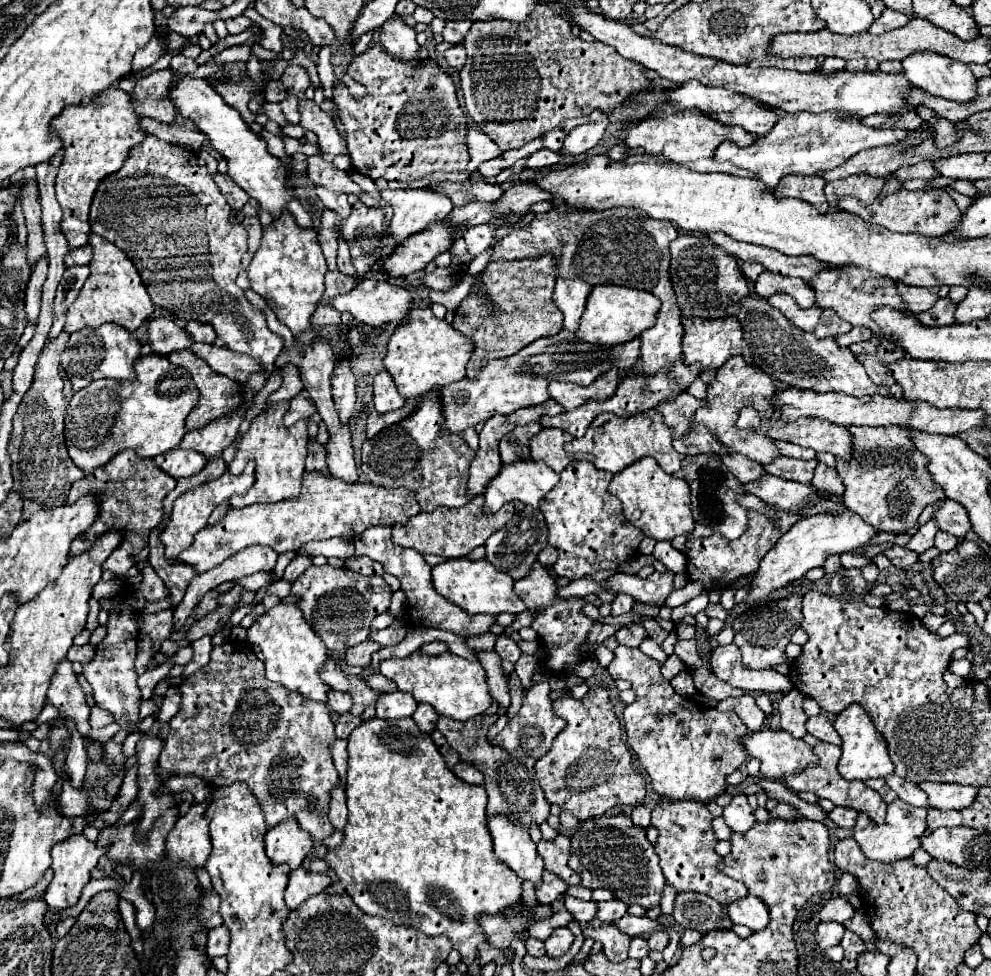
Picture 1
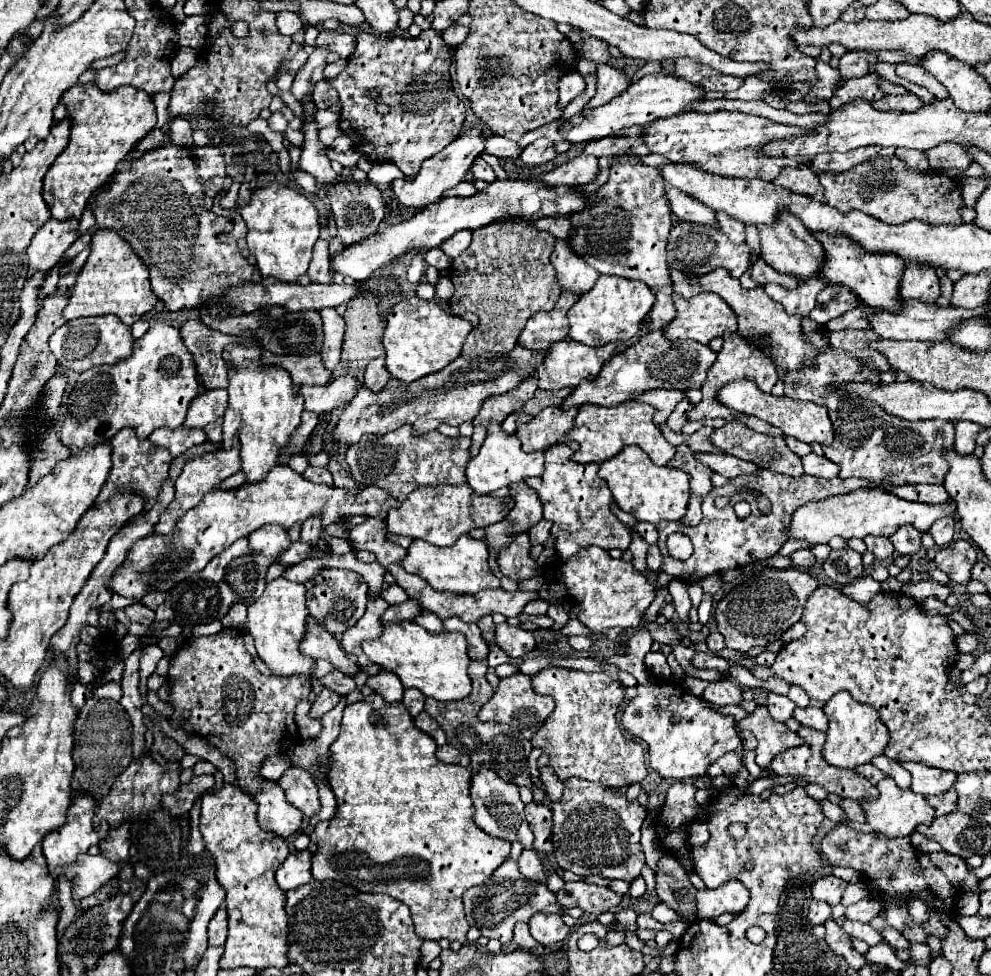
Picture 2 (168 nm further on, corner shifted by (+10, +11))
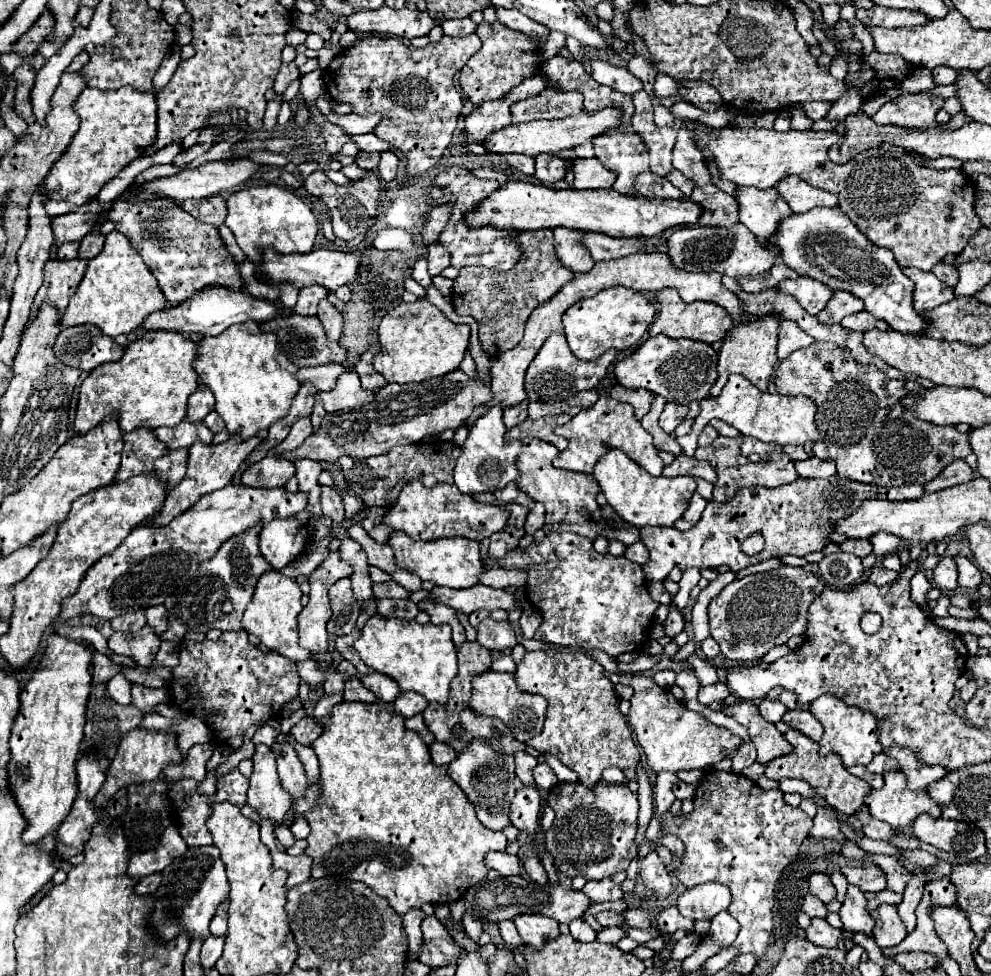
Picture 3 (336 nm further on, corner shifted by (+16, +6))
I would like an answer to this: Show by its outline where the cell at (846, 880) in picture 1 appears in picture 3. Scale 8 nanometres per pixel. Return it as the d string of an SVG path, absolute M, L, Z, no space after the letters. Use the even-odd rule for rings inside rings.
M848 885L846 899L842 903L842 909L838 911L846 931L850 931L850 933L872 933L874 919L866 911L866 903L868 903L866 895L856 885Z

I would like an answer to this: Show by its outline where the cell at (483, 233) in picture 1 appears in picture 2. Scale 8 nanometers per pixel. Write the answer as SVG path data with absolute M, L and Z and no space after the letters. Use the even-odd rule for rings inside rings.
M466 230L456 232L450 240L446 240L446 242L440 244L440 250L444 254L448 254L450 258L456 258L456 256L460 256L470 246L470 236L472 236L472 232L466 232Z

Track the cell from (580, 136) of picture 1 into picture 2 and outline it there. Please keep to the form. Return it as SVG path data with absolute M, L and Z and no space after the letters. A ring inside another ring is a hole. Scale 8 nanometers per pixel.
M598 64L596 66L596 76L598 76L598 92L586 108L602 106L630 86L630 80L626 78L626 74L618 68L612 68L610 64Z

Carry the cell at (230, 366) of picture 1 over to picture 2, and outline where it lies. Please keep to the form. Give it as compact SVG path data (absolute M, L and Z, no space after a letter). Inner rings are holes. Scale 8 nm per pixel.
M264 350L262 362L280 366L290 372L294 384L328 384L332 380L332 372L324 368L324 362L318 354L314 356L274 356Z

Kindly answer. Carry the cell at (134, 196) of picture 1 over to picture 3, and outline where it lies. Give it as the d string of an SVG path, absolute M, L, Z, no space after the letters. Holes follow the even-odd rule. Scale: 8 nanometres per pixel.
M134 181L118 197L118 201L114 201L114 207L108 211L108 221L112 221L116 231L128 237L132 247L136 247L136 251L142 255L144 263L158 279L168 303L178 305L204 285L244 289L244 279L238 271L238 265L214 225L196 221L176 201L168 201L168 197L152 197L152 201L134 203L136 193L142 193L142 185Z

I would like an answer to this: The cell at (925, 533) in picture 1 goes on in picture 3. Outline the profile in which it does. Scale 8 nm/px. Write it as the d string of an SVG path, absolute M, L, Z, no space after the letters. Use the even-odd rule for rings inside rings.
M880 533L870 537L870 543L874 547L874 555L878 557L886 557L886 555L894 555L904 547L904 541L892 533Z

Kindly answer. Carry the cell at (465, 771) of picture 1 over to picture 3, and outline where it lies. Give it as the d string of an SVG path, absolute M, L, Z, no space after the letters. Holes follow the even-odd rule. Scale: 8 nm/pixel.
M432 743L430 745L430 755L434 765L450 765L456 759L456 751L444 743Z

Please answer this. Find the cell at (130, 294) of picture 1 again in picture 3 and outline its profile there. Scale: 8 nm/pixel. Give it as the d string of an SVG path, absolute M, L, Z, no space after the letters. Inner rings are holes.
M112 231L106 235L102 251L90 259L86 273L64 311L62 325L72 327L92 323L100 327L104 335L116 337L120 333L128 335L144 321L144 317L162 309L166 309L166 299L156 283L156 277L152 277L130 241L120 231Z

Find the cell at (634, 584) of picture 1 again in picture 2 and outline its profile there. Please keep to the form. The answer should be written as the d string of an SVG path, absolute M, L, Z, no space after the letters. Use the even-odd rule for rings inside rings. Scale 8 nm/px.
M652 544L652 546L648 548L648 568L658 572L658 570L660 570L660 564L662 564L660 550L658 550L658 546L656 546L656 544Z

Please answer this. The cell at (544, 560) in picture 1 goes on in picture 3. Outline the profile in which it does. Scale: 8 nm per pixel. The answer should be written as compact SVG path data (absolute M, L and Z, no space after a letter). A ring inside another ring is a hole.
M534 505L534 509L528 513L528 519L526 519L526 525L524 525L524 531L528 535L534 535L538 529L544 527L544 505Z

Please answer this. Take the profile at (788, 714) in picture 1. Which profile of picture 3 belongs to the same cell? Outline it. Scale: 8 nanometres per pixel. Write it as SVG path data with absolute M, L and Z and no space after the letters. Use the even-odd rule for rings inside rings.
M762 699L758 709L760 709L760 715L770 723L778 723L782 715L788 711L780 701L770 701L770 699Z

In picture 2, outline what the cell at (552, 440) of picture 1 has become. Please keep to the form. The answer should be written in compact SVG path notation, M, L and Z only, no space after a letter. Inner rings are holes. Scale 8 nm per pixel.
M546 408L530 422L520 424L516 430L518 440L522 442L524 452L546 450L550 444L564 442L566 432L572 428L576 408Z

